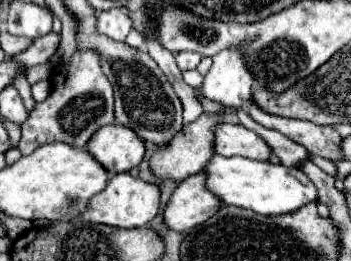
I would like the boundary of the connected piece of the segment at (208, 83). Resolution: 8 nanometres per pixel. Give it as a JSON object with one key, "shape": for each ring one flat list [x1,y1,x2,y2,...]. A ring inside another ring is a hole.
{"shape":[[231,46,231,48,225,48,221,50,219,54,213,56,213,66,209,70,209,74,205,76,203,80,203,88,201,92,219,102,221,106,233,106,233,108,239,108,243,102,247,102,251,98,251,86,255,82,255,76,251,74,247,62,245,62,245,54,239,52,241,46]]}

